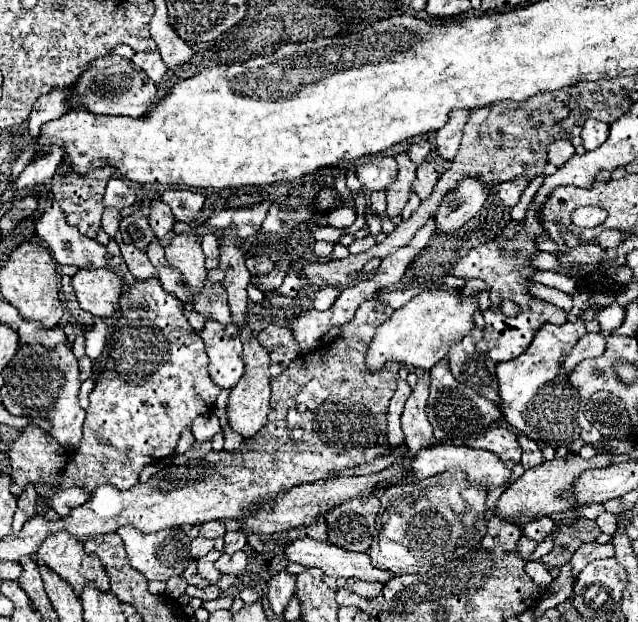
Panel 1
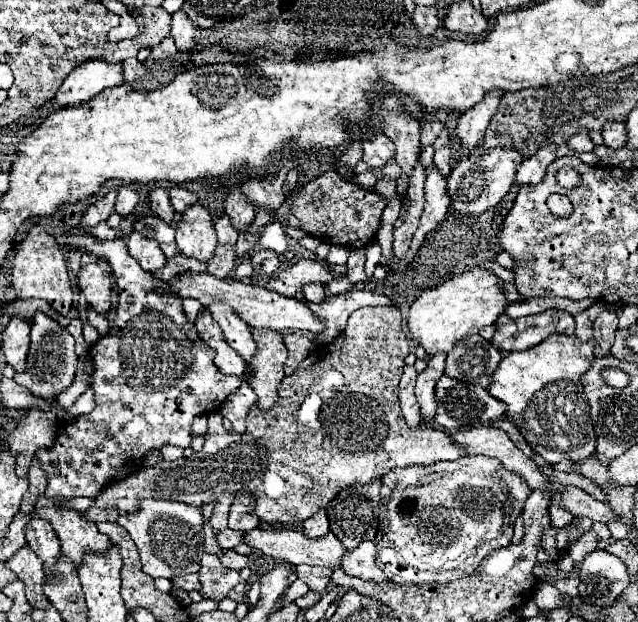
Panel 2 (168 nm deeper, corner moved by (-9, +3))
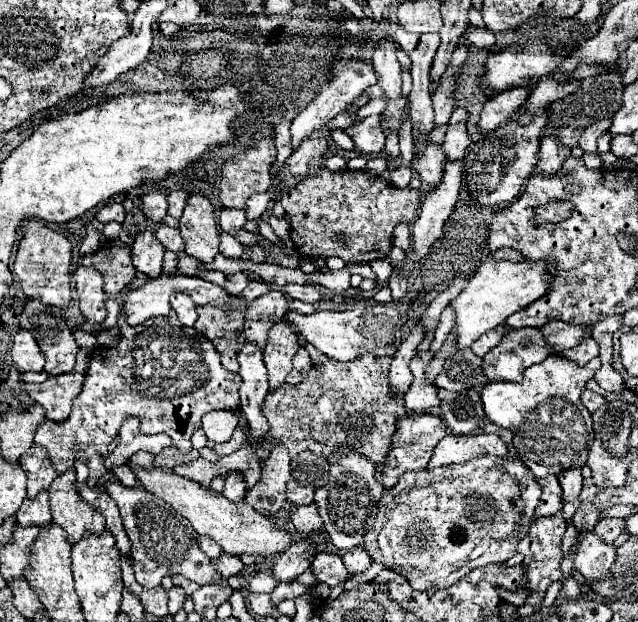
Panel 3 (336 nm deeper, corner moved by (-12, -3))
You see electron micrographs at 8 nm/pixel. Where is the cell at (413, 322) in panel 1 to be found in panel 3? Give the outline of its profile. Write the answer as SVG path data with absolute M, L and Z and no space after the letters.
M488 261L480 265L480 269L468 279L462 293L448 305L456 313L454 331L458 335L458 349L470 347L482 333L494 329L496 325L502 325L508 319L508 315L530 305L536 297L544 295L548 291L548 283L550 277L544 263Z

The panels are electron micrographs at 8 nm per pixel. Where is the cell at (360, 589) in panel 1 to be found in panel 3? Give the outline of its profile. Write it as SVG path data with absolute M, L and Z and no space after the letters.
M360 547L348 551L348 553L342 557L342 561L344 561L348 573L364 573L364 571L368 571L370 565L372 565L370 555L368 555L364 549L360 549Z

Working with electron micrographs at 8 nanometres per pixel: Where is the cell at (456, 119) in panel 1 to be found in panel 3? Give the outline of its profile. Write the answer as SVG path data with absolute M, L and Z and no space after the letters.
M518 87L518 89L506 89L506 91L494 95L492 99L488 99L488 103L484 105L484 109L480 113L480 121L478 121L480 133L490 133L500 123L504 123L506 119L510 119L512 113L520 105L524 105L526 97L528 97L528 91L524 91L522 87Z

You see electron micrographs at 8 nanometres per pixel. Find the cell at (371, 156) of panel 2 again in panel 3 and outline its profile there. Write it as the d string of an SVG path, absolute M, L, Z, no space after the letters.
M370 115L362 123L348 127L348 135L354 139L354 147L368 157L378 157L384 151L386 137L380 131L380 117Z

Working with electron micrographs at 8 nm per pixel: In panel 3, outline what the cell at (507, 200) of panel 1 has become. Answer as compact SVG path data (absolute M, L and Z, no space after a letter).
M552 135L548 139L542 139L540 143L540 159L536 163L536 173L556 175L562 169L562 163L570 155L568 147L562 147L562 143Z

